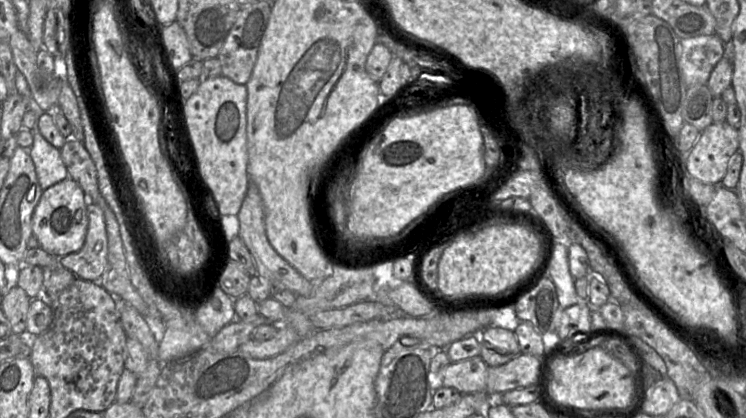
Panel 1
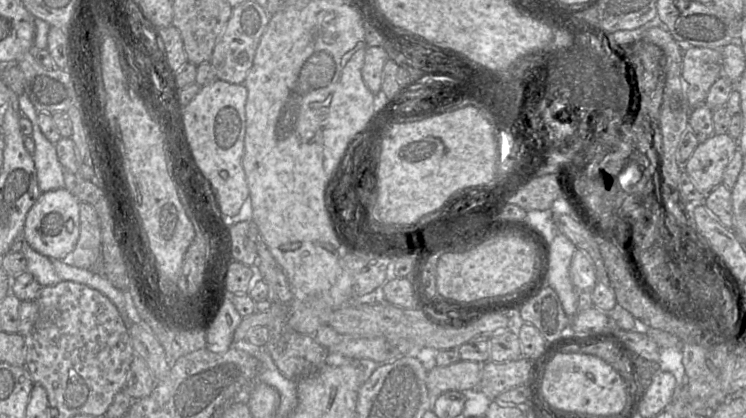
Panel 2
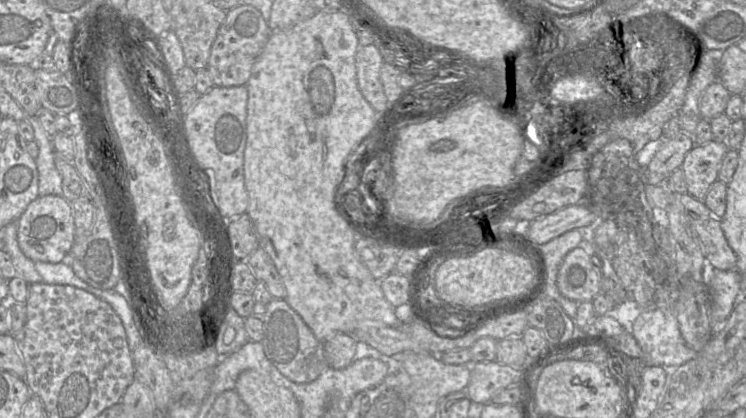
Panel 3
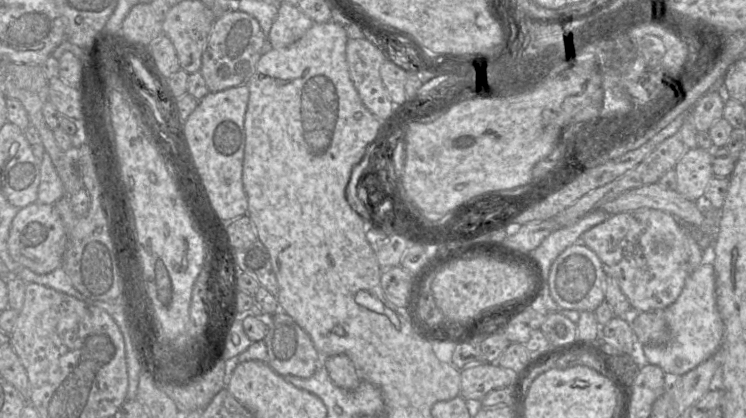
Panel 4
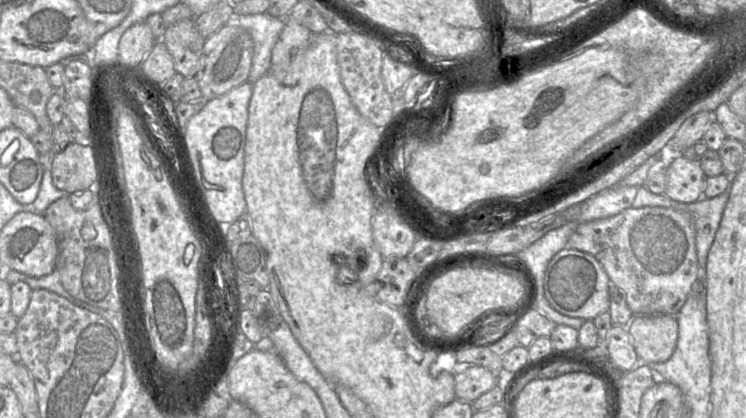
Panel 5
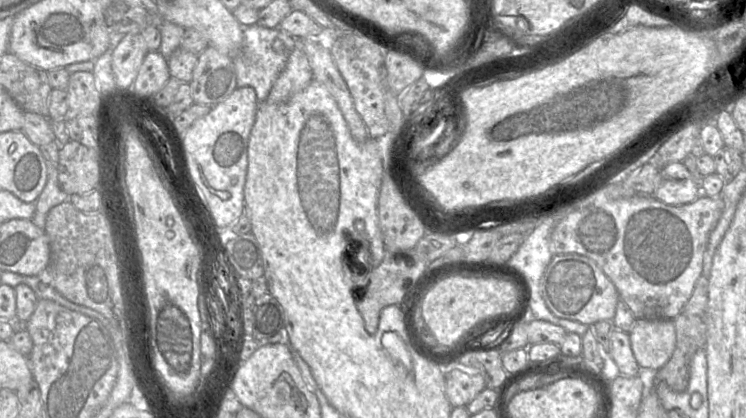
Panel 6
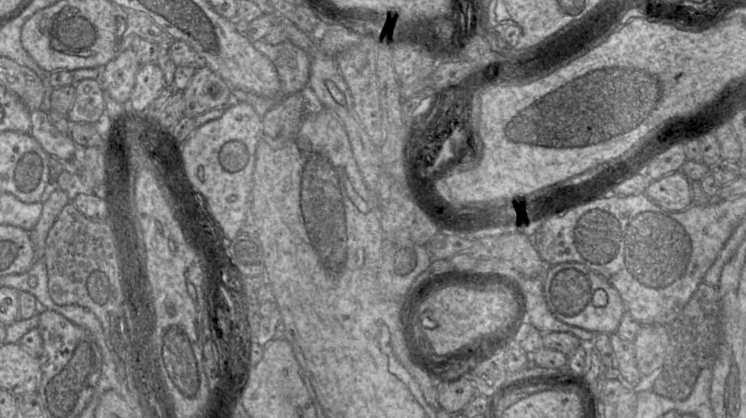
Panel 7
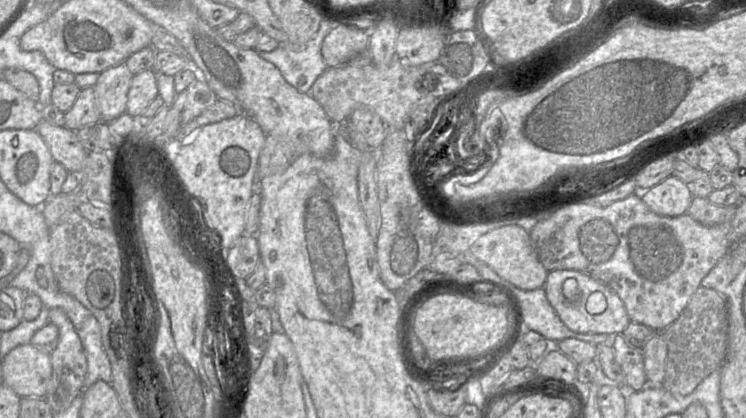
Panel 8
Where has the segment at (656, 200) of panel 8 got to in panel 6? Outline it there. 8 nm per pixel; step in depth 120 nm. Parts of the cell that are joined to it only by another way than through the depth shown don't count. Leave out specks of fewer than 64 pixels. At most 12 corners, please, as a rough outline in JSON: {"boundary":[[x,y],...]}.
{"boundary":[[683,162],[661,166],[650,197],[667,205],[693,202],[701,187]]}

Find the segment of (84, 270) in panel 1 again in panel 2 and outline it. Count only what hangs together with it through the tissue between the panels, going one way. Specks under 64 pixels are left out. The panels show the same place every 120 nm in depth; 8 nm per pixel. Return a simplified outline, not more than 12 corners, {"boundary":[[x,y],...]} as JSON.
{"boundary":[[80,203],[80,233],[62,261],[89,269],[101,252],[99,218]]}

